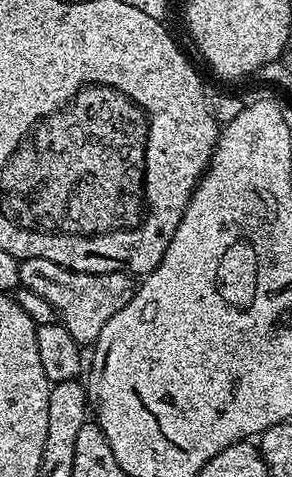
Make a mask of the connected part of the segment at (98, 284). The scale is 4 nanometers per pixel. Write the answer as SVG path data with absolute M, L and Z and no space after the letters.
M38 257L21 261L19 279L20 288L35 291L35 295L51 303L60 324L67 327L82 347L92 346L99 339L99 331L107 327L107 319L131 303L135 288L134 278L127 273L76 273L67 267L59 267L59 263L51 263L51 259Z

